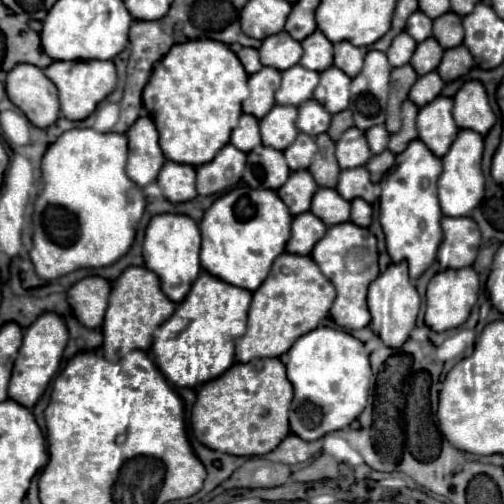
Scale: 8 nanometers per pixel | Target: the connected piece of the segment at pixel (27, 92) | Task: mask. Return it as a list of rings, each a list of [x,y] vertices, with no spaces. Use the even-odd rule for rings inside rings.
[[[30,63],[16,65],[8,73],[6,93],[32,125],[48,127],[58,119],[58,91],[42,69]]]

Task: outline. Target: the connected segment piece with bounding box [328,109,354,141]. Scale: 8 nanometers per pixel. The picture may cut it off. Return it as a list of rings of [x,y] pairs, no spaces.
[[[344,109],[336,115],[332,115],[332,127],[328,129],[328,135],[336,141],[348,127],[352,127],[354,121],[352,121],[352,111],[350,109]]]

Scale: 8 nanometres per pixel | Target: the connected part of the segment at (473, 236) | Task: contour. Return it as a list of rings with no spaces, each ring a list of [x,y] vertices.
[[[442,217],[442,233],[444,239],[438,247],[438,263],[442,269],[460,269],[474,263],[478,245],[480,245],[480,229],[474,219],[452,219]]]

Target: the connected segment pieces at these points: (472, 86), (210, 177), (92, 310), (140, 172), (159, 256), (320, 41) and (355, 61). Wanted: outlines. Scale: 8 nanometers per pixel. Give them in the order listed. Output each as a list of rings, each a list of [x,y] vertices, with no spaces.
[[[466,81],[454,95],[454,119],[460,129],[472,129],[486,135],[496,121],[496,115],[488,103],[486,89],[480,81]]]
[[[228,143],[210,163],[196,167],[198,195],[214,195],[242,185],[246,175],[246,164],[246,153]]]
[[[98,275],[84,277],[68,289],[68,303],[70,303],[76,319],[84,327],[96,329],[102,325],[110,289],[112,289],[110,281],[106,281]]]
[[[140,117],[136,123],[126,131],[128,135],[128,163],[126,173],[128,177],[144,187],[152,183],[166,163],[166,157],[158,145],[158,131],[150,117]]]
[[[162,213],[150,219],[146,227],[146,235],[144,235],[144,245],[142,245],[144,265],[160,277],[162,291],[174,303],[180,303],[184,299],[196,275],[200,275],[202,271],[198,251],[200,251],[200,229],[192,217],[176,215],[176,213]]]
[[[314,31],[308,35],[308,39],[302,41],[304,55],[300,59],[302,67],[308,67],[312,71],[324,71],[332,65],[332,43],[324,37],[322,31]]]
[[[340,41],[334,45],[334,65],[340,67],[348,77],[356,77],[360,73],[364,61],[364,51],[354,47],[348,41]]]

